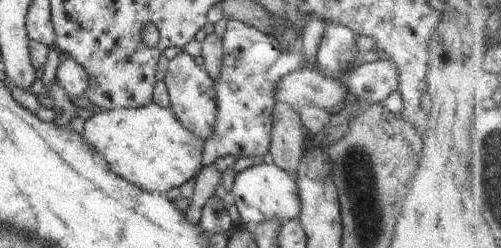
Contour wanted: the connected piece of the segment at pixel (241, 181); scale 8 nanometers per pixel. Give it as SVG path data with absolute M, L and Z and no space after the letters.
M269 160L238 172L231 193L241 220L248 226L260 224L260 222L266 222L266 220L274 220L274 218L278 218L284 223L297 220L301 212L298 181L294 180L292 174L278 168Z

